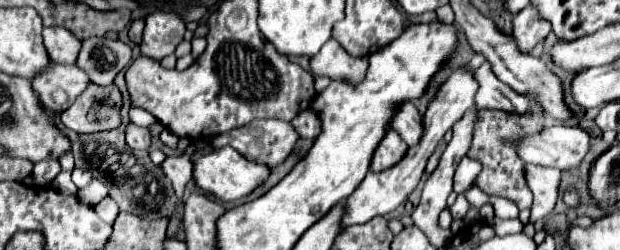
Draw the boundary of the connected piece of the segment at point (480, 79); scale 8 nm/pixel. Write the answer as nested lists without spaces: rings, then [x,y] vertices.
[[[484,62],[478,70],[474,70],[474,78],[478,82],[478,92],[474,98],[474,108],[496,108],[506,112],[528,112],[528,98],[516,94],[510,86],[500,82],[488,62]]]

